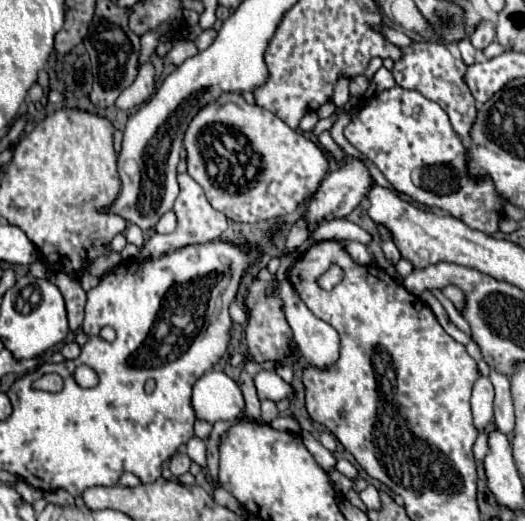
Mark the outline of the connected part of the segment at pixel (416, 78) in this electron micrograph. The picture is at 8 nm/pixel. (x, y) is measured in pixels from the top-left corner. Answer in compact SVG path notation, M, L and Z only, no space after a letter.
M427 40L413 42L413 44L401 48L401 52L403 52L403 56L395 62L395 66L391 70L395 82L401 88L417 90L425 98L437 102L449 114L455 132L465 142L469 142L471 140L471 128L473 128L473 122L477 118L477 108L475 108L475 98L471 96L471 90L465 82L465 72L467 72L465 62L455 58L447 46L437 44L437 42L427 42Z

